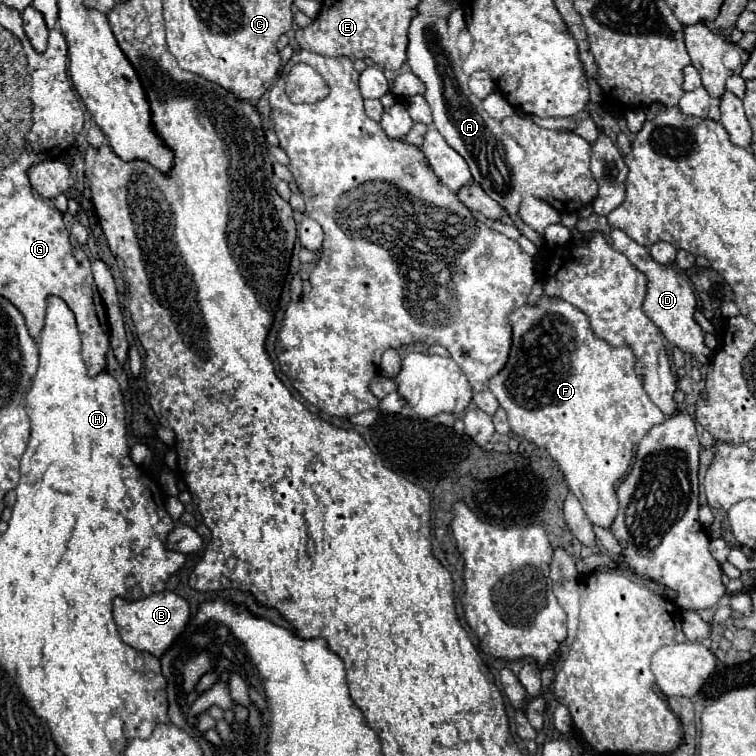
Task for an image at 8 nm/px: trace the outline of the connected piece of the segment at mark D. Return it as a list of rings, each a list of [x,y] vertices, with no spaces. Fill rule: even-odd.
[[[613,228],[611,230],[611,240],[613,240],[613,246],[625,254],[631,264],[635,268],[639,268],[643,274],[647,274],[647,296],[645,296],[645,302],[643,302],[643,310],[645,314],[659,326],[659,330],[663,332],[663,336],[673,344],[677,346],[679,350],[683,350],[685,354],[693,356],[699,364],[707,364],[713,356],[713,350],[709,350],[705,346],[705,332],[701,330],[701,326],[695,322],[695,310],[697,310],[697,298],[690,282],[671,266],[663,266],[663,264],[657,264],[655,260],[651,260],[651,254],[649,254],[649,248],[647,246],[641,246],[637,244],[633,238],[629,238],[623,230],[619,228]]]

